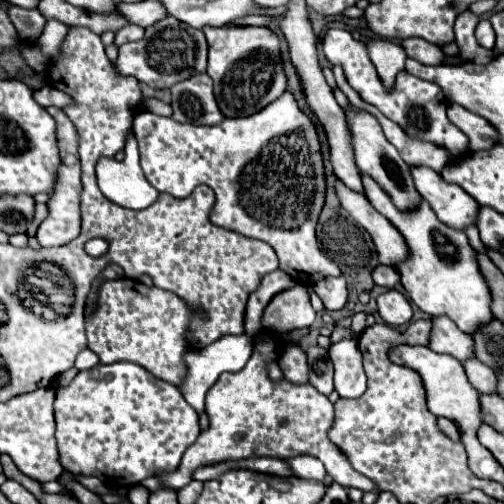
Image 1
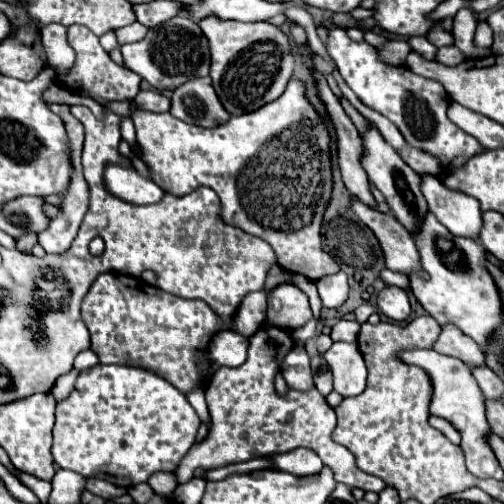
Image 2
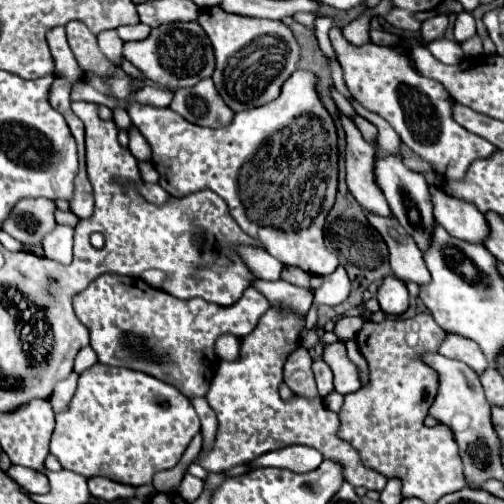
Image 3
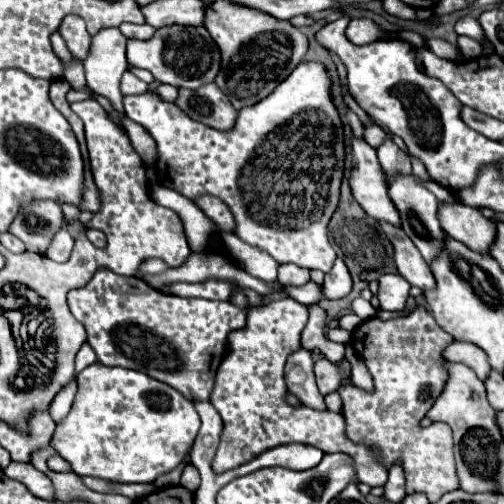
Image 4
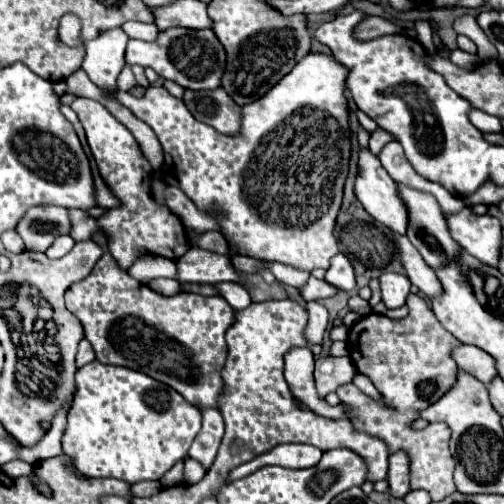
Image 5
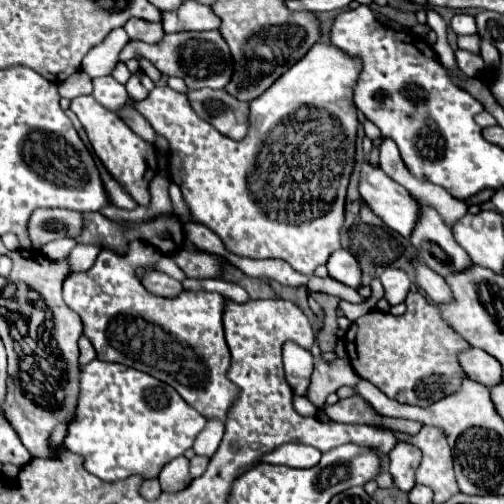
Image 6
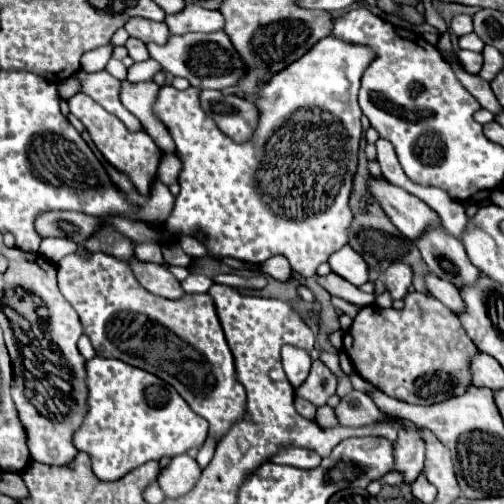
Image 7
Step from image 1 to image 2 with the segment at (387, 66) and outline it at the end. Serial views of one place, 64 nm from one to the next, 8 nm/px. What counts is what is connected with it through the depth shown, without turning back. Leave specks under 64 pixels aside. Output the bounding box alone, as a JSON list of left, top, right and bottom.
[378,40,410,66]

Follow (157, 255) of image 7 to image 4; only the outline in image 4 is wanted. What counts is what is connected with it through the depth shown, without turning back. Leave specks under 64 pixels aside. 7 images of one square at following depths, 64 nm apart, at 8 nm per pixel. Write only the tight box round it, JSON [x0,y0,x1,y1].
[68,268,246,402]

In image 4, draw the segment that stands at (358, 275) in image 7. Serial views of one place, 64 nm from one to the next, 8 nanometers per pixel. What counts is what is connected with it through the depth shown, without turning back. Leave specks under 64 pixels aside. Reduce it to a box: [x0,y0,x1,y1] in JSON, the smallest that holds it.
[324,258,352,300]

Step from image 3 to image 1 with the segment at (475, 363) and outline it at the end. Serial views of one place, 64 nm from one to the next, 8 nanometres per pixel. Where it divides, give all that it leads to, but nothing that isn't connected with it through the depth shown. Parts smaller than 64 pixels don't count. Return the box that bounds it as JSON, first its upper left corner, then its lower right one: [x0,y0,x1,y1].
[430,316,474,362]

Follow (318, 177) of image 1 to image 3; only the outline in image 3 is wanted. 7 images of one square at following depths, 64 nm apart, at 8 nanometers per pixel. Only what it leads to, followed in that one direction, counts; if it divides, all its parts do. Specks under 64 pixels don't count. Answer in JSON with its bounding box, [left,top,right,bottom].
[128,70,338,274]

